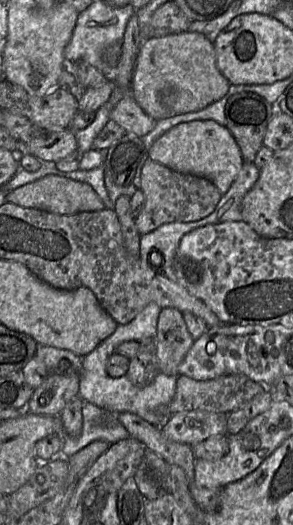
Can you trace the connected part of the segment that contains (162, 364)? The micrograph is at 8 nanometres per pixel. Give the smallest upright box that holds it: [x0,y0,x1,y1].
[153,309,194,377]

